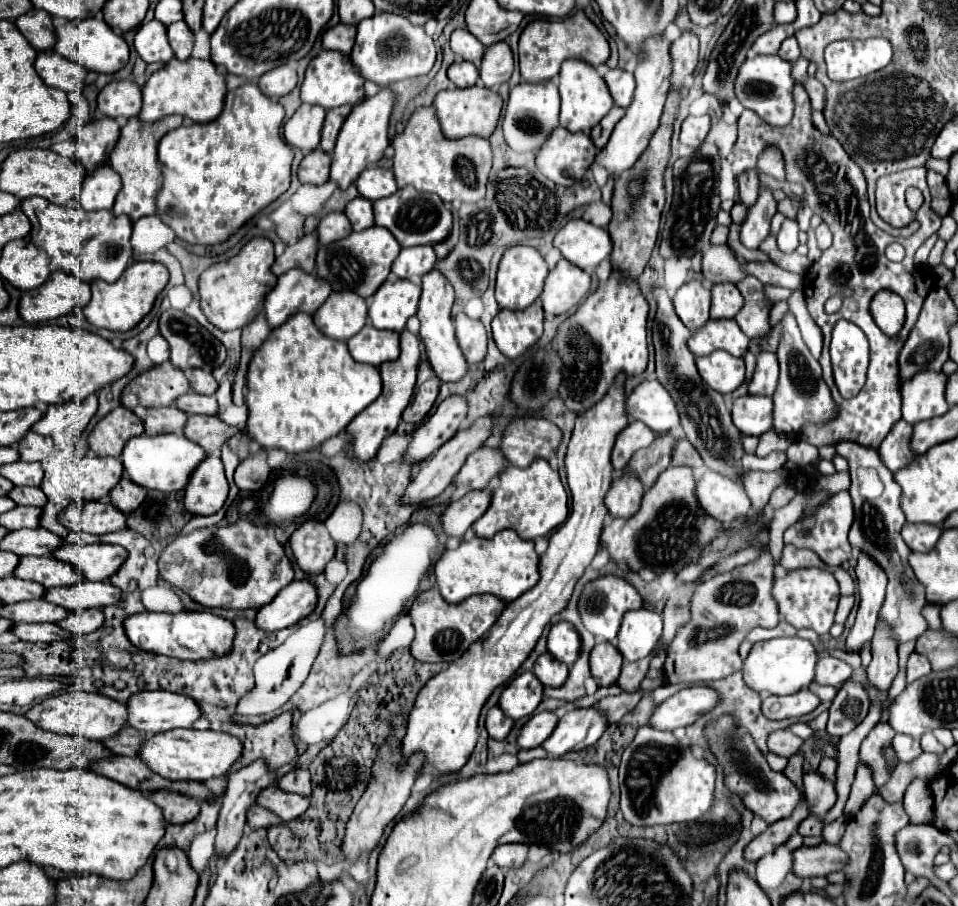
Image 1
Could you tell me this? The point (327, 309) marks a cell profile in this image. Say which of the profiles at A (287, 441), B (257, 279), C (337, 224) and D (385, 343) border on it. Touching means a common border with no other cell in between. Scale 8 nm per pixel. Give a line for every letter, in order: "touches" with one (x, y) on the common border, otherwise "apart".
A: touches (323, 333)
B: apart
C: apart
D: touches (356, 332)

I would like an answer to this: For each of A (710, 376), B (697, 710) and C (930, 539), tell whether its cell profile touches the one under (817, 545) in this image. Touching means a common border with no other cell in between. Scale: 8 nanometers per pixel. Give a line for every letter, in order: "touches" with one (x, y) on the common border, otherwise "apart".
A: apart
B: apart
C: apart

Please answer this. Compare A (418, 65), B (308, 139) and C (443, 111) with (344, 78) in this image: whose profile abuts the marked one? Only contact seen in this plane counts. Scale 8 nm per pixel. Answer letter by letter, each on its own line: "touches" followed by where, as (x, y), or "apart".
A: touches (355, 69)
B: touches (315, 104)
C: apart

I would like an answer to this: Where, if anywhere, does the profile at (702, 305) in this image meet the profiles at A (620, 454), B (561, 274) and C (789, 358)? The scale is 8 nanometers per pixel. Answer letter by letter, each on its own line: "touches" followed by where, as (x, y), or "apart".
A: apart
B: apart
C: apart

